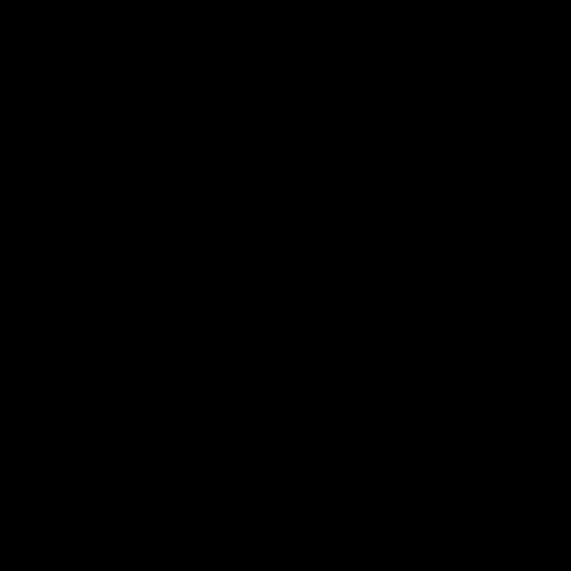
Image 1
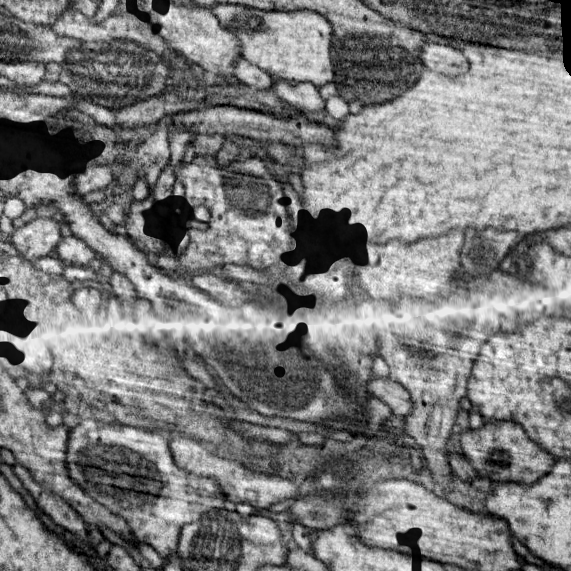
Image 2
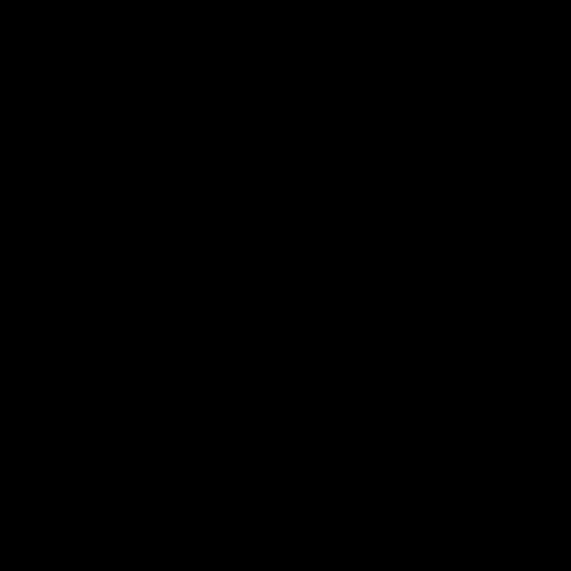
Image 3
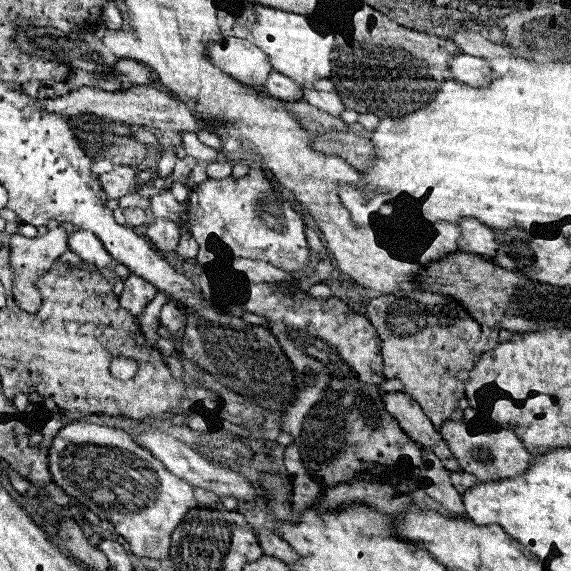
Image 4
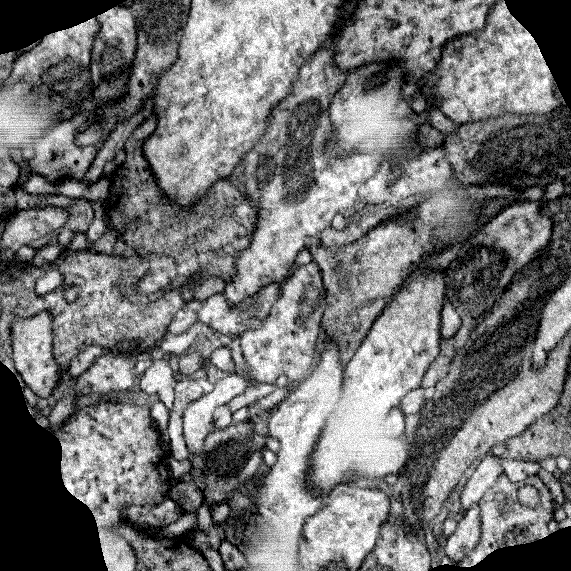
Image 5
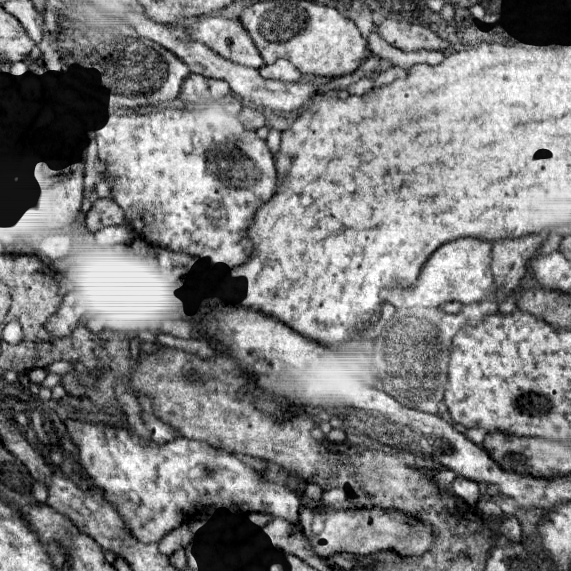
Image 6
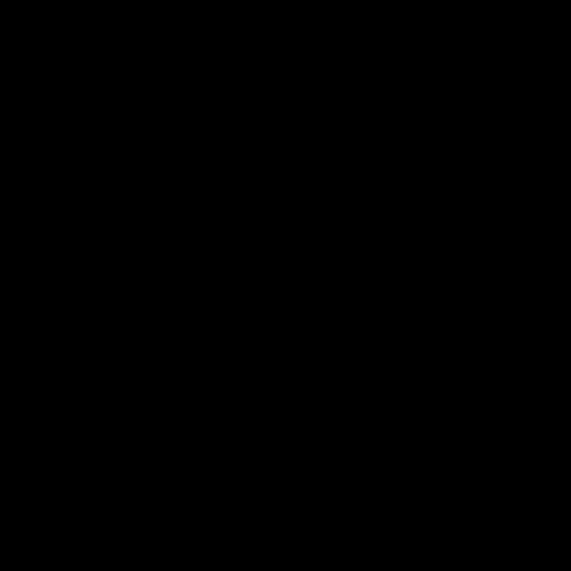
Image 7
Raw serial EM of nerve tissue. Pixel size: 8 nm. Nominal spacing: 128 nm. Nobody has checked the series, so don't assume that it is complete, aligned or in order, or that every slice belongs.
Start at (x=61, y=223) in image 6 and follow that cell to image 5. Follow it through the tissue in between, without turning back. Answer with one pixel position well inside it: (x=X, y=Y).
(x=32, y=341)

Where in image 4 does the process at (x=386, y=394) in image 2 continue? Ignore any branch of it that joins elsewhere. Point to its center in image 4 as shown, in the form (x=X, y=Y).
(x=410, y=416)

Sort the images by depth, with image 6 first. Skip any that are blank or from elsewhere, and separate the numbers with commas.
6, 2, 4, 5

